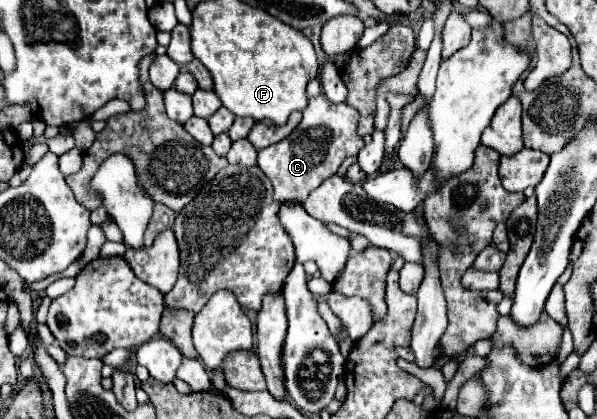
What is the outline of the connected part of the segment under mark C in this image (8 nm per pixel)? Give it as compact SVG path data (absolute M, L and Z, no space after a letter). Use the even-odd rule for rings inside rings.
M324 94L310 98L304 118L294 132L272 148L268 146L258 152L258 166L270 178L276 202L298 202L300 198L306 198L320 182L336 174L346 156L356 156L360 152L364 140L356 134L358 118L358 110L348 104L334 104Z

